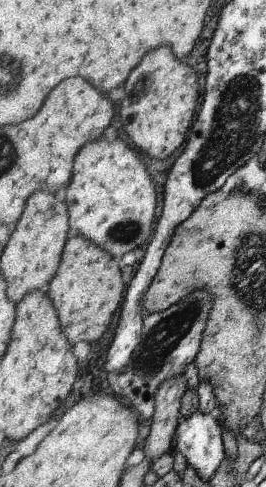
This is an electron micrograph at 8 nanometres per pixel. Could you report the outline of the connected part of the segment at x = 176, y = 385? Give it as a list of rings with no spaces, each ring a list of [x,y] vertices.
[[[184,374],[166,380],[155,395],[155,410],[151,417],[151,428],[145,439],[143,452],[154,463],[170,449],[177,425],[182,396],[187,390]]]

